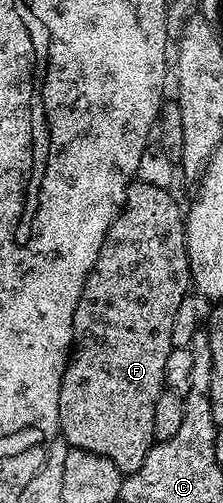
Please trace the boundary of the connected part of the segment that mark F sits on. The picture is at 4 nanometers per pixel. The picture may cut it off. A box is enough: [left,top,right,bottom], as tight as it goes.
[59,181,190,473]

